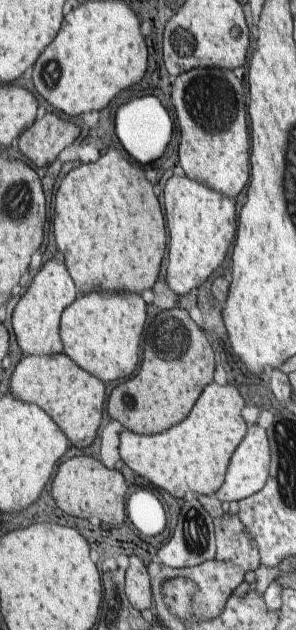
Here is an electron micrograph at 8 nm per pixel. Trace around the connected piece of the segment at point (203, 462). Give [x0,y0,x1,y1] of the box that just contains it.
[119,382,247,498]

